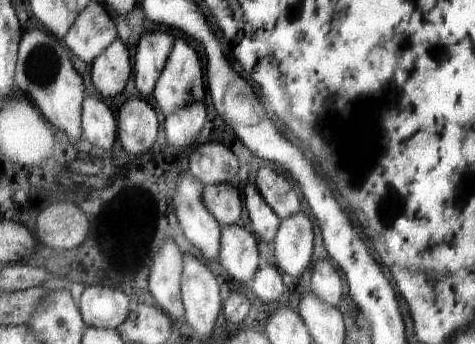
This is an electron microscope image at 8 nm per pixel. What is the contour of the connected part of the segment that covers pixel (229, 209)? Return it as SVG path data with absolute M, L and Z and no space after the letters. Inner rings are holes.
M230 183L206 185L203 188L203 201L208 212L221 224L230 226L240 220L240 194Z

